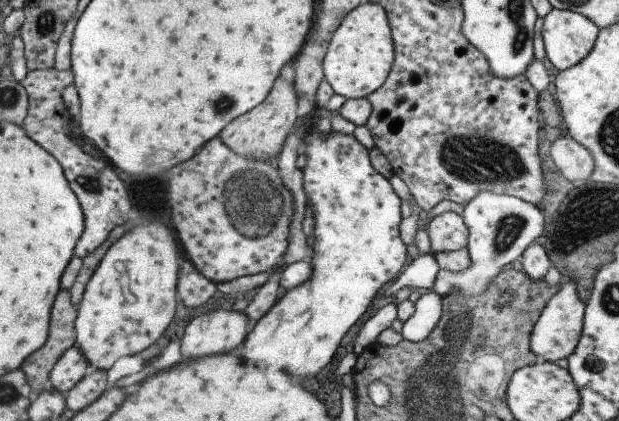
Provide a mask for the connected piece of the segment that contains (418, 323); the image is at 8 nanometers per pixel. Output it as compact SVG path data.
M435 291L422 295L416 302L416 312L410 320L403 322L402 336L404 339L419 343L430 336L440 318L442 318L442 304L440 294Z

